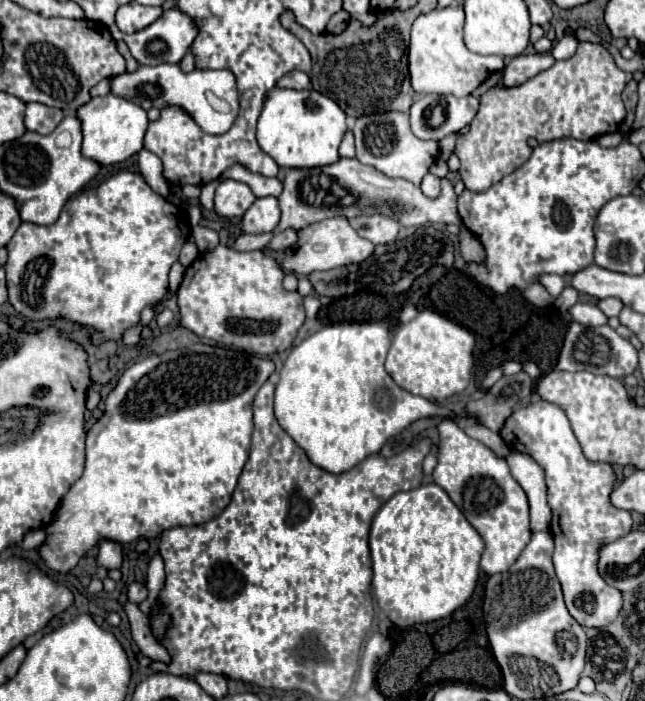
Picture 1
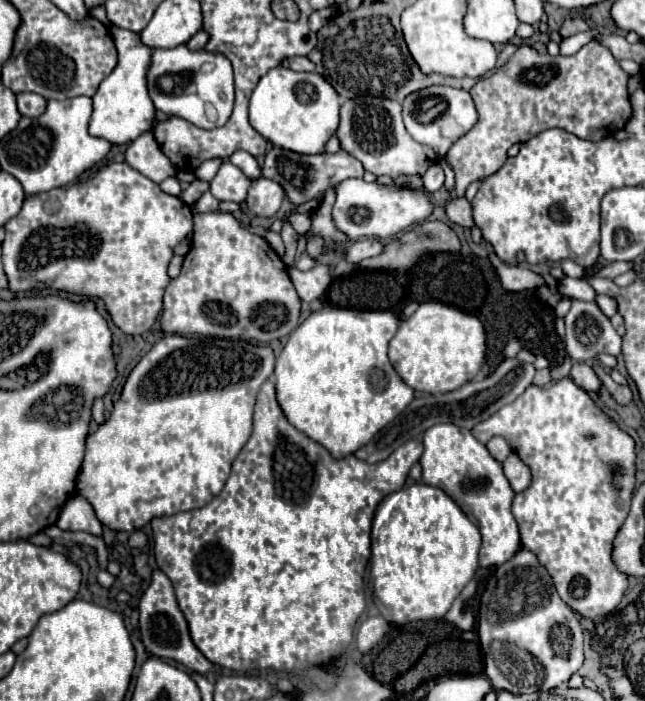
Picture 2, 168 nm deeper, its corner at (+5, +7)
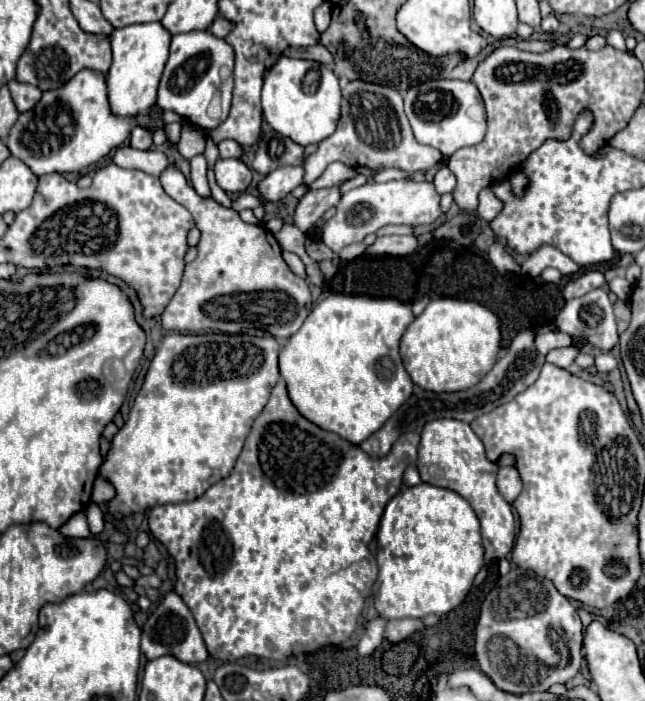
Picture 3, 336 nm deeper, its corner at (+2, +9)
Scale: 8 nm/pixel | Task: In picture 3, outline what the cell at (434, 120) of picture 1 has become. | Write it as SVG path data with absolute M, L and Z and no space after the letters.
M438 79L410 87L408 93L404 95L404 109L412 125L414 137L420 143L438 149L444 157L450 157L454 151L476 145L484 139L486 131L484 101L480 99L480 93L472 81Z

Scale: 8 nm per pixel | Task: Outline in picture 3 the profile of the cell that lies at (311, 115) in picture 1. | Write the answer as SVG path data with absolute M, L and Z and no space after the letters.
M280 57L268 77L264 77L262 87L262 111L268 125L292 139L294 143L306 147L310 143L320 143L336 131L336 123L340 119L340 85L338 77L322 63Z

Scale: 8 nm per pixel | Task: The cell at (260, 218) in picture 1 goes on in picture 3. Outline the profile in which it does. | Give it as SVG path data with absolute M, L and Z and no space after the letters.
M280 167L268 173L260 183L260 197L268 203L280 203L286 195L290 195L298 185L302 185L302 167Z

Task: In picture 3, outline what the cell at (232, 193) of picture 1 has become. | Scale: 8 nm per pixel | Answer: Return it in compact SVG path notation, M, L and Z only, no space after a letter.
M218 159L214 173L216 183L230 195L244 193L252 181L250 169L240 159Z

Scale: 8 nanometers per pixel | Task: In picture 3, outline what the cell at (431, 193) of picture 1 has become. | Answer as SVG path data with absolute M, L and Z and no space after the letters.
M442 165L440 169L438 169L438 173L434 175L434 187L436 187L436 191L442 195L442 193L452 193L454 191L454 187L456 187L456 177L452 175L452 171L446 167L446 165Z

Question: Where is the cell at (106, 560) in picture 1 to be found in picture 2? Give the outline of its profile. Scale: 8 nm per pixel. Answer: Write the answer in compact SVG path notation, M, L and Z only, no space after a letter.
M79 495L71 497L61 509L57 527L63 531L87 531L93 535L101 535L101 523L95 517L91 503Z

